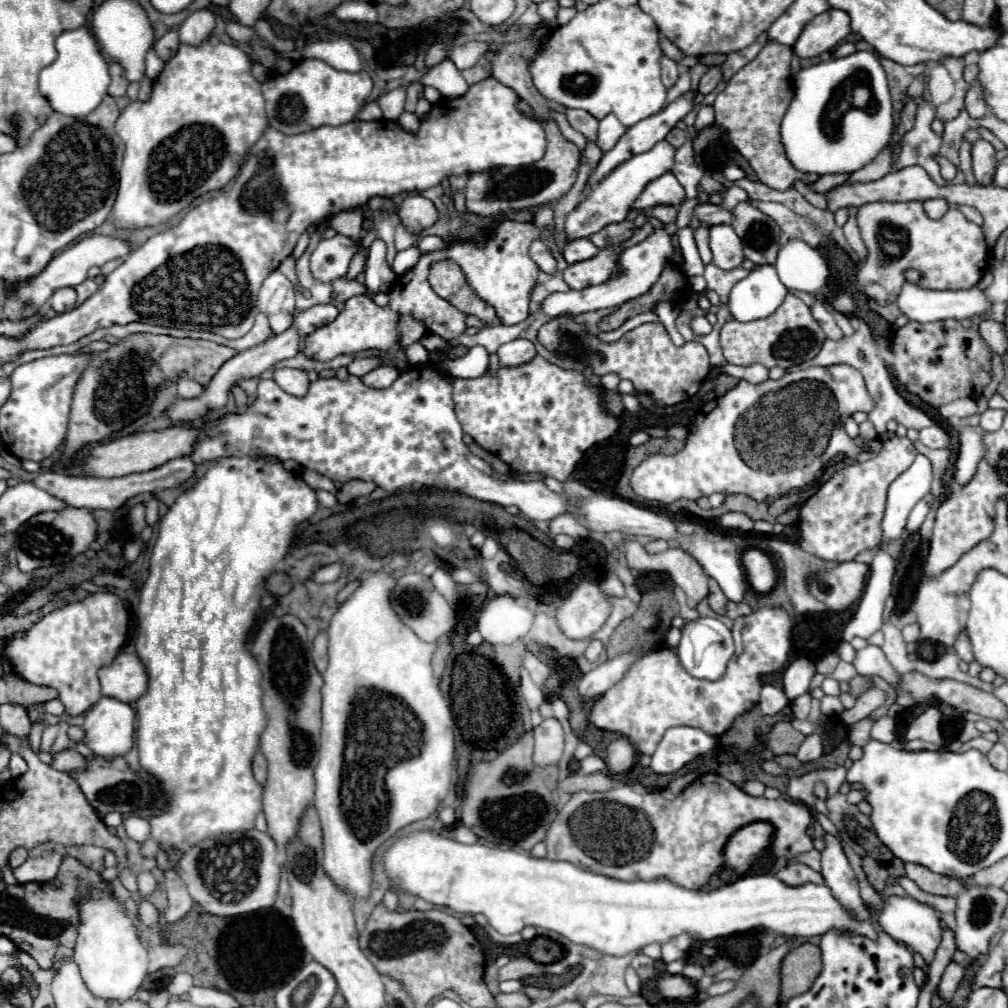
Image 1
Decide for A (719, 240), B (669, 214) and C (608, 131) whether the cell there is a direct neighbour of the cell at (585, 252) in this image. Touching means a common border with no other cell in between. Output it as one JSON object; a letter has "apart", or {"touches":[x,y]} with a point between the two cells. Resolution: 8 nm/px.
{"A":"apart","B":"apart","C":"apart"}

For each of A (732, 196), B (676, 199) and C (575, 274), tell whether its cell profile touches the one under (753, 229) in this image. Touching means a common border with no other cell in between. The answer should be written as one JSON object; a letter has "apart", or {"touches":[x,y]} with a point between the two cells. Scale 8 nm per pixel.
{"A":{"touches":[739,202]},"B":"apart","C":"apart"}

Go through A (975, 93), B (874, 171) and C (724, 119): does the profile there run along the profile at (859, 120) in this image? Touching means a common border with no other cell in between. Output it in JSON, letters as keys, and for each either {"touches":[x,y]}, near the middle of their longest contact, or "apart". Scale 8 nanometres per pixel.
{"A":"apart","B":{"touches":[871,161]},"C":{"touches":[781,141]}}

